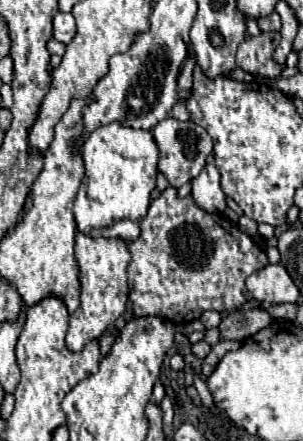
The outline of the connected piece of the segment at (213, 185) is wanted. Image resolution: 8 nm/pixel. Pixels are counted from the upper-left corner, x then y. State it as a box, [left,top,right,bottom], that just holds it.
[191,163,227,215]

